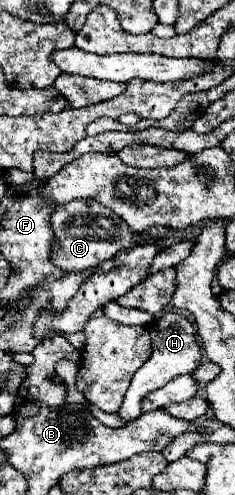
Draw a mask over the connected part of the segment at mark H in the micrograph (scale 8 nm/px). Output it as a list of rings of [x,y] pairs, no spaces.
[[[167,311],[163,313],[151,327],[149,327],[149,335],[151,335],[151,345],[153,345],[153,353],[149,357],[149,361],[133,375],[131,385],[125,393],[125,399],[121,403],[119,415],[123,421],[131,421],[137,419],[143,411],[141,411],[141,401],[145,399],[147,393],[161,389],[165,383],[169,383],[171,379],[193,371],[199,363],[201,363],[201,345],[199,341],[195,341],[197,331],[191,327],[191,323],[185,323],[183,313],[179,311]]]

